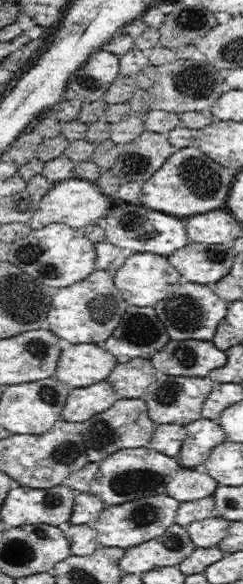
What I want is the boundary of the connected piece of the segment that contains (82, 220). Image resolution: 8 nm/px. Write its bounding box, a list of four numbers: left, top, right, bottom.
[29,178,110,230]

